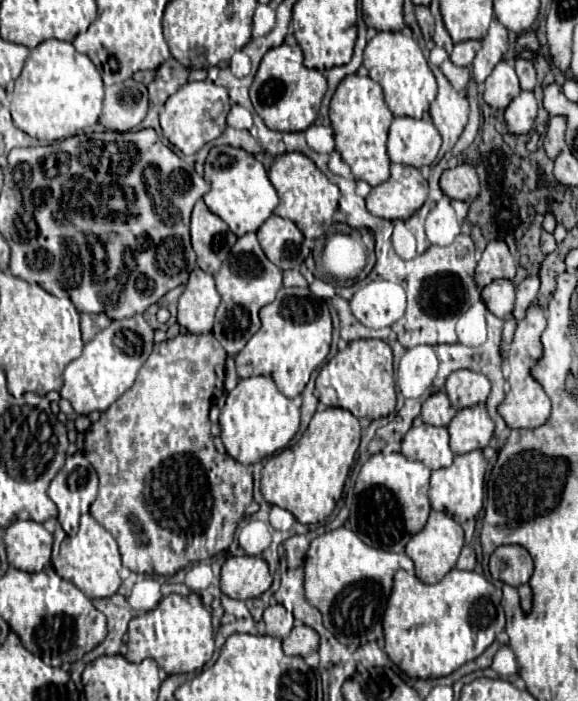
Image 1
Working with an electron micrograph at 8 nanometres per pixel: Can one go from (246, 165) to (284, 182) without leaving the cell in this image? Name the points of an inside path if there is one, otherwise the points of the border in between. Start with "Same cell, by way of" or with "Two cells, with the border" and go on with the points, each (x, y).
Two cells, with the border (268, 171), (269, 180), (275, 187), (279, 197), (279, 205), (275, 208), (274, 215)

